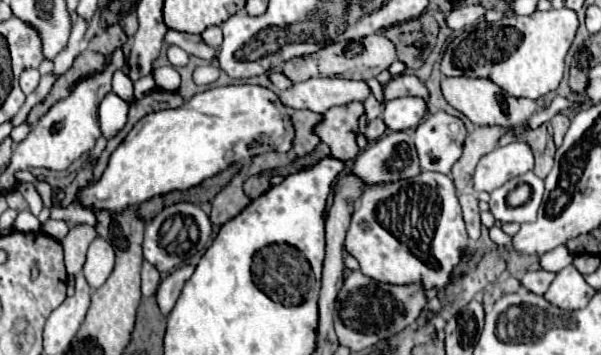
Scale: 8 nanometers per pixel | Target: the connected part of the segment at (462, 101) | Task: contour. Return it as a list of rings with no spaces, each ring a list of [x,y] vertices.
[[[443,77],[441,79],[443,97],[451,107],[461,111],[473,125],[485,127],[485,125],[501,125],[511,135],[515,135],[519,141],[527,143],[535,155],[535,159],[541,157],[545,143],[547,143],[547,125],[543,123],[537,129],[529,127],[529,117],[539,111],[539,105],[531,99],[515,99],[503,93],[497,85],[493,85],[489,79],[469,79],[469,77]]]

